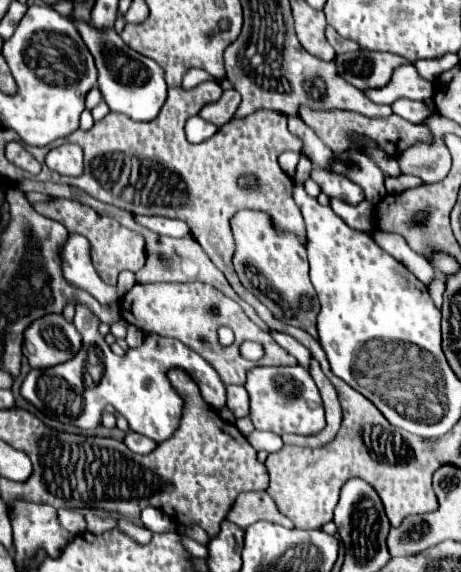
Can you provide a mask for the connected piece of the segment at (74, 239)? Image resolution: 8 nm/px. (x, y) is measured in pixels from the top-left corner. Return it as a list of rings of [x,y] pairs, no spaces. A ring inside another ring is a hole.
[[[69,233],[65,245],[61,245],[59,257],[61,257],[63,277],[71,285],[91,293],[101,305],[117,301],[117,289],[103,283],[95,273],[91,263],[91,245],[83,235]]]

